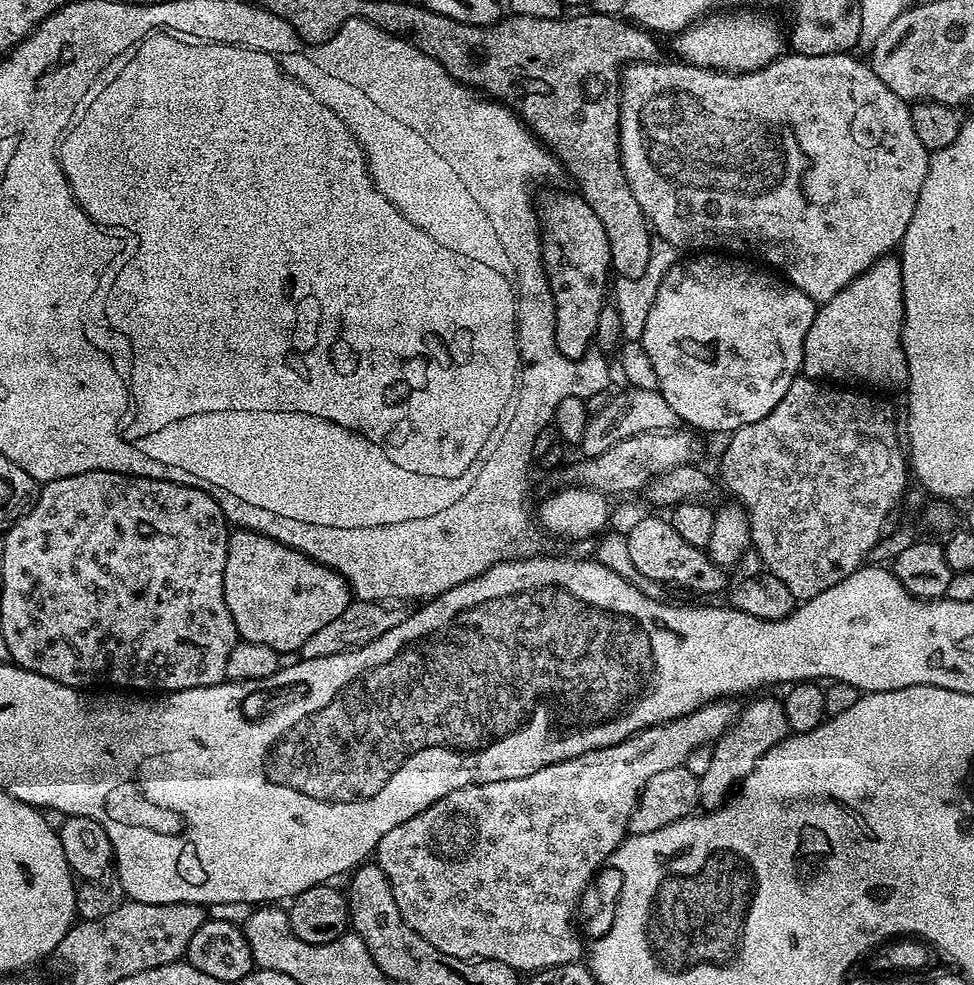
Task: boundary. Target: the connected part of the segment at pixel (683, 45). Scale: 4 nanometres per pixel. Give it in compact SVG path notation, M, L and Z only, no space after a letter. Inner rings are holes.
M726 11L697 20L675 37L677 57L683 63L721 72L753 72L781 55L780 32L770 17L760 12Z

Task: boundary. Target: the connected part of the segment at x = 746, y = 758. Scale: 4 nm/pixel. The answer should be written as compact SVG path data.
M757 695L748 705L739 709L736 720L711 745L710 767L700 777L700 803L704 812L718 810L728 803L730 797L743 784L744 779L758 766L758 758L766 754L778 742L789 735L786 710L779 699L772 696Z

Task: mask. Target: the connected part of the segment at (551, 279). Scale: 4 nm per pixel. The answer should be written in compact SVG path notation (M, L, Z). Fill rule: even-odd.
M575 191L556 192L538 208L540 221L540 245L544 259L544 273L550 290L554 294L556 311L556 338L558 350L568 359L580 359L593 347L598 330L598 318L606 305L604 291L610 288L612 259L610 258L610 238L606 238L606 226L602 226L598 214L590 210L588 203Z

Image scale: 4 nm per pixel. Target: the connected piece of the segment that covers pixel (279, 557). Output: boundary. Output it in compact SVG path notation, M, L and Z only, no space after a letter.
M236 528L228 537L228 553L226 554L226 570L224 571L224 593L226 594L226 606L230 606L230 618L234 618L237 637L240 640L249 640L250 642L258 642L262 646L270 646L270 650L281 654L287 654L287 652L292 652L292 654L299 653L300 647L317 630L322 630L322 626L329 624L333 618L338 618L338 614L342 614L342 610L346 610L346 606L351 604L354 599L352 590L342 578L342 574L338 574L324 564L319 564L314 558L302 554L297 548L286 546L274 538L263 536L260 532L252 532L249 528Z

